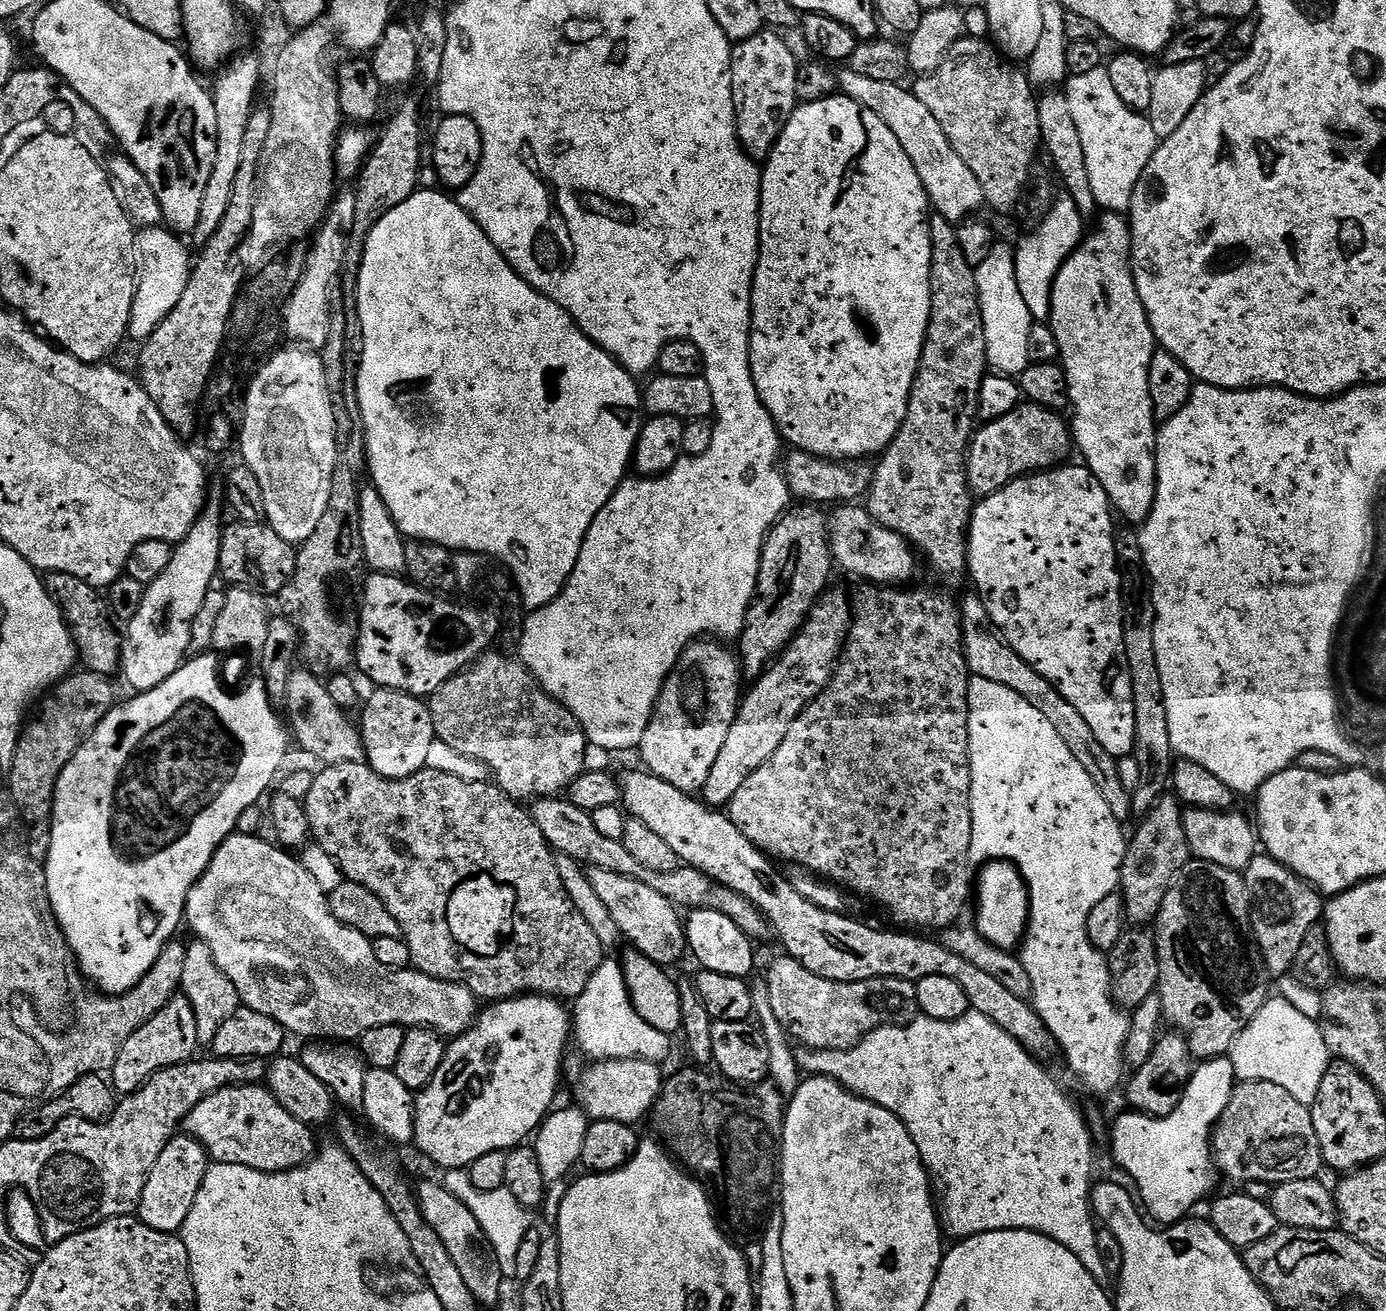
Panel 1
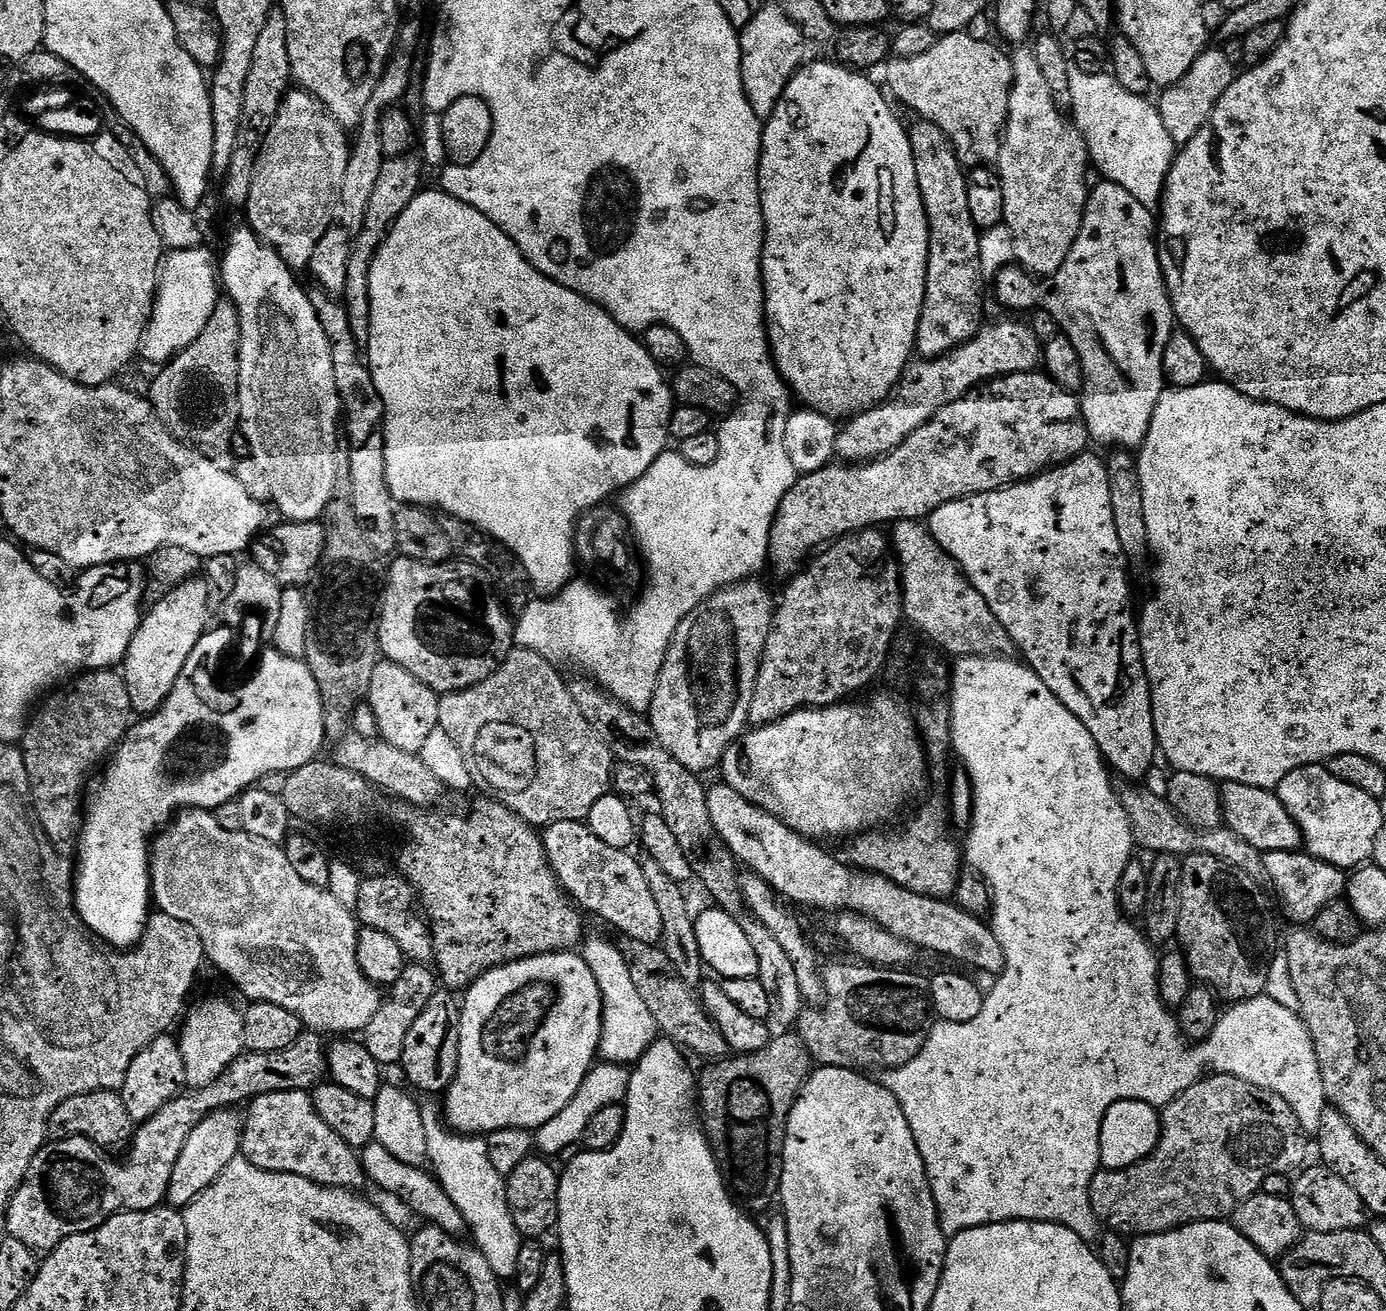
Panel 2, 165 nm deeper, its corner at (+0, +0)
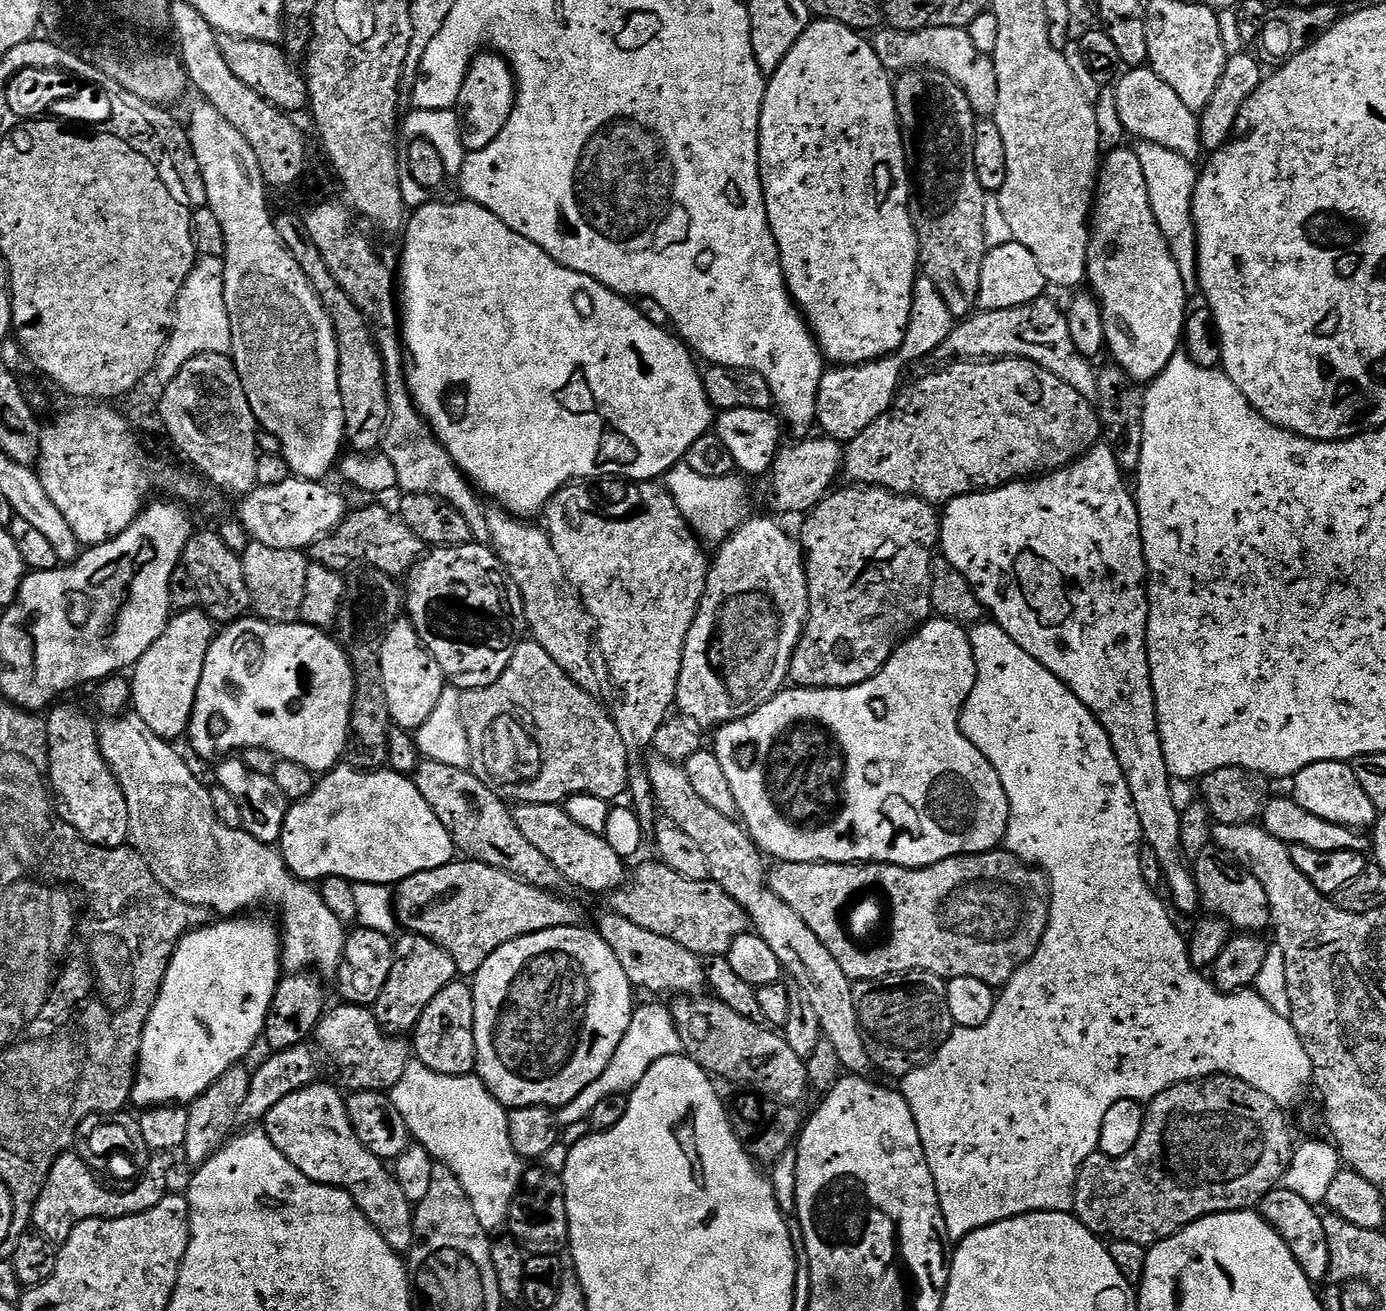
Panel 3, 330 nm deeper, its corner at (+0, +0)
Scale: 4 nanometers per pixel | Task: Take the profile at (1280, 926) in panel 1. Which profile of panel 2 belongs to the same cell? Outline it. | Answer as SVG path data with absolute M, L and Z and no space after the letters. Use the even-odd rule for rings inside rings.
M1307 851L1266 852L1263 857L1264 876L1272 883L1272 888L1280 899L1280 908L1293 920L1293 925L1311 925L1318 914L1322 914L1324 907L1345 895L1348 886L1345 869L1330 862L1322 862L1316 856L1309 856Z

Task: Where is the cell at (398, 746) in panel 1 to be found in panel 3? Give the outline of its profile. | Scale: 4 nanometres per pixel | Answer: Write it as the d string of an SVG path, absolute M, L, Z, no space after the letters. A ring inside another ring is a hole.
M398 618L389 626L382 642L378 667L380 685L386 696L386 706L392 715L392 724L409 730L421 728L426 718L434 714L434 706L438 706L438 698L442 698L446 681L438 662L434 662L418 638L411 620Z

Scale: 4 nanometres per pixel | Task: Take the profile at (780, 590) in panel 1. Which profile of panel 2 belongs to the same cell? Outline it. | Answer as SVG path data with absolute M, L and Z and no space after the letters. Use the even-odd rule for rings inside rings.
M1040 370L998 376L967 396L958 398L958 402L950 402L938 410L934 419L914 430L914 434L890 454L869 460L867 464L832 462L827 468L796 479L786 498L782 498L770 530L768 564L776 567L776 576L781 582L787 582L813 553L841 536L876 530L884 526L880 524L892 526L897 520L923 521L931 517L934 510L946 506L946 502L997 492L999 488L1019 484L1021 480L1030 480L1049 468L1066 464L1075 456L1085 455L1089 451L1088 444L1088 427L1080 412L1080 400L1073 393L1058 386L1058 382Z

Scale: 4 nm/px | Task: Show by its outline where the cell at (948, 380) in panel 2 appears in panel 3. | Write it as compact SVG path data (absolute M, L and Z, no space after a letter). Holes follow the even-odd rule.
M1041 298L1030 304L1014 306L1013 309L994 310L993 312L977 311L949 331L942 345L942 352L948 358L964 360L995 360L997 358L1015 358L1032 360L1042 370L1050 370L1066 386L1074 386L1078 394L1092 398L1096 396L1097 369L1092 369L1093 361L1078 354L1078 346L1070 338L1070 326L1066 326L1065 311L1054 306L1054 303Z

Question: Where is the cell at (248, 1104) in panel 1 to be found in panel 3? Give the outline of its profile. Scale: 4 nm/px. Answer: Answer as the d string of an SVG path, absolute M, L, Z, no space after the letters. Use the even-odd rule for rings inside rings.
M317 1082L286 1094L262 1118L262 1130L288 1161L316 1184L341 1188L354 1198L360 1213L382 1234L386 1246L404 1254L416 1243L412 1213L414 1205L402 1194L393 1169L362 1143L348 1117L345 1097L339 1087Z

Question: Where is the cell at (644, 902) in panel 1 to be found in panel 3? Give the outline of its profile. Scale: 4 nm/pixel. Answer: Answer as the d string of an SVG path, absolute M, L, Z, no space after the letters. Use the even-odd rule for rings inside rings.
M519 804L512 808L512 817L516 820L518 830L526 834L526 838L554 866L565 881L577 884L580 888L586 888L590 892L611 893L620 887L626 879L625 857L610 846L610 842L603 836L594 834L590 830L582 830L578 822L570 818L570 814L565 812L560 804Z

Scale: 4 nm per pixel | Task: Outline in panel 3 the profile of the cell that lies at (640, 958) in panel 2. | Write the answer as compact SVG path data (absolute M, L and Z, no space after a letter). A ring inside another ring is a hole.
M680 994L673 1000L676 1001L670 1004L672 1021L682 1038L684 1052L699 1068L703 1068L713 1077L721 1076L722 1079L733 1080L736 1084L745 1084L748 1087L745 1089L781 1104L799 1105L799 1100L810 1092L805 1057L794 1054L794 1050L790 1050L779 1031L750 1018L742 1018L742 1014L734 1014L730 1006L726 1006L711 994Z

